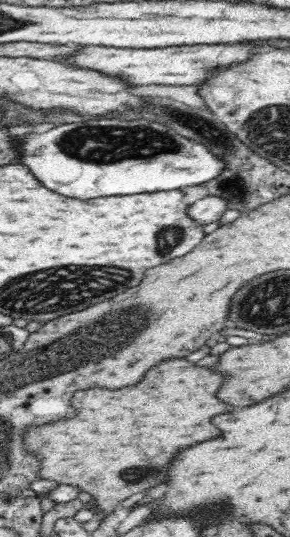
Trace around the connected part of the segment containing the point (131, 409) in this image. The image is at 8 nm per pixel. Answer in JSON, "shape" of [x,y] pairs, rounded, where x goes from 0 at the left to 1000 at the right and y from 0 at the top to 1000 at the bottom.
{"shape":[[[597,667],[528,682],[466,719],[424,726],[307,723],[252,734],[245,752],[259,760],[259,778],[176,786],[155,793],[107,793],[86,801],[83,831],[100,845],[131,853],[134,886],[148,894],[190,894],[207,903],[269,905],[307,916],[341,942],[334,966],[352,970],[369,957],[407,946],[417,931],[493,916],[534,898],[548,901],[576,886],[576,868],[603,842],[686,827],[714,816],[748,816],[755,801],[728,790],[728,775],[783,767],[783,752],[741,741],[748,723],[769,704],[721,685],[672,682],[645,670]]]}

